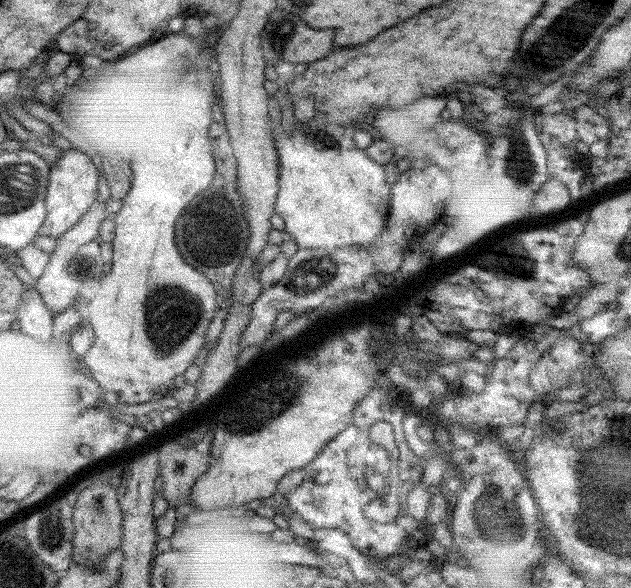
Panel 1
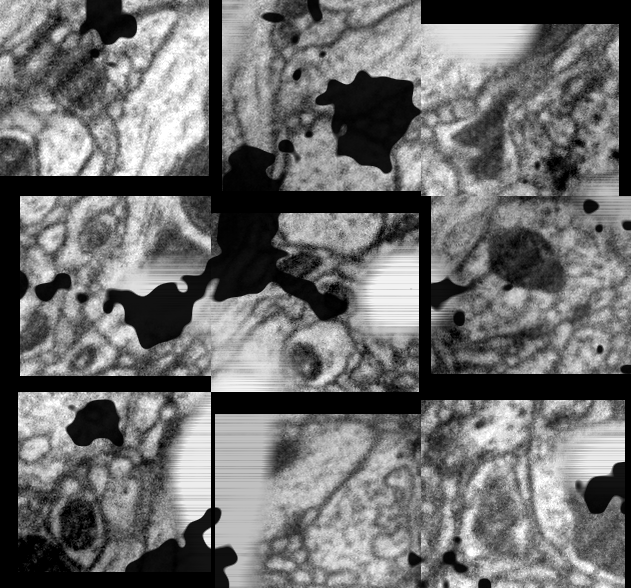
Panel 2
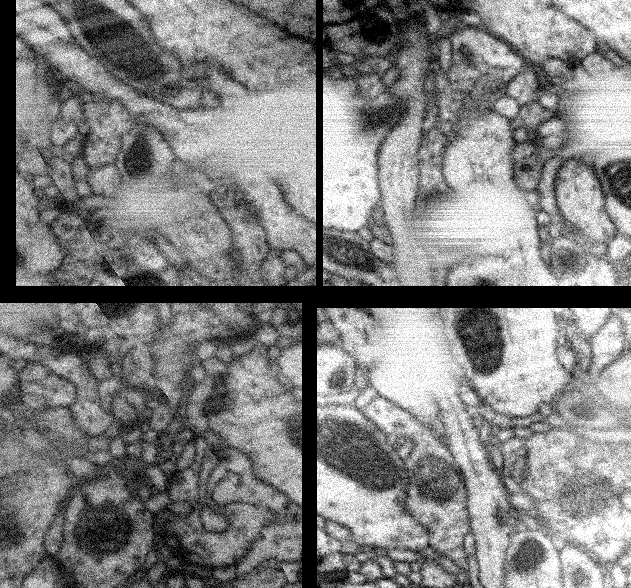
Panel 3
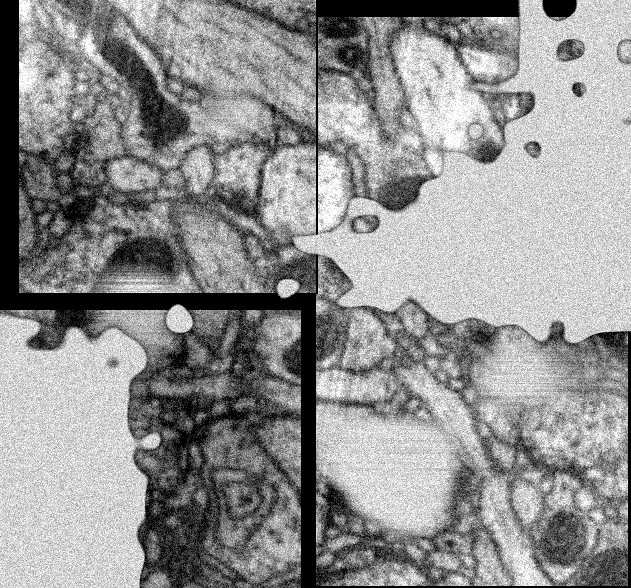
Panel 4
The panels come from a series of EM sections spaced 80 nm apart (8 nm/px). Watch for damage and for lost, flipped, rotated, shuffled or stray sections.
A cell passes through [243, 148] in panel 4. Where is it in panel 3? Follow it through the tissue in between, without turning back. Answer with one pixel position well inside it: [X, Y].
[342, 254]

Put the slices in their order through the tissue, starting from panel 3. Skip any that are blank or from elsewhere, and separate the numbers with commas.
3, 1, 2, 4

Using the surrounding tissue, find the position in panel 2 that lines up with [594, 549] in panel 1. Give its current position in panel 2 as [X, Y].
[591, 562]

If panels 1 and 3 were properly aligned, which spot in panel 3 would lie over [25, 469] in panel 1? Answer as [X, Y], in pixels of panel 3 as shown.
[623, 480]

